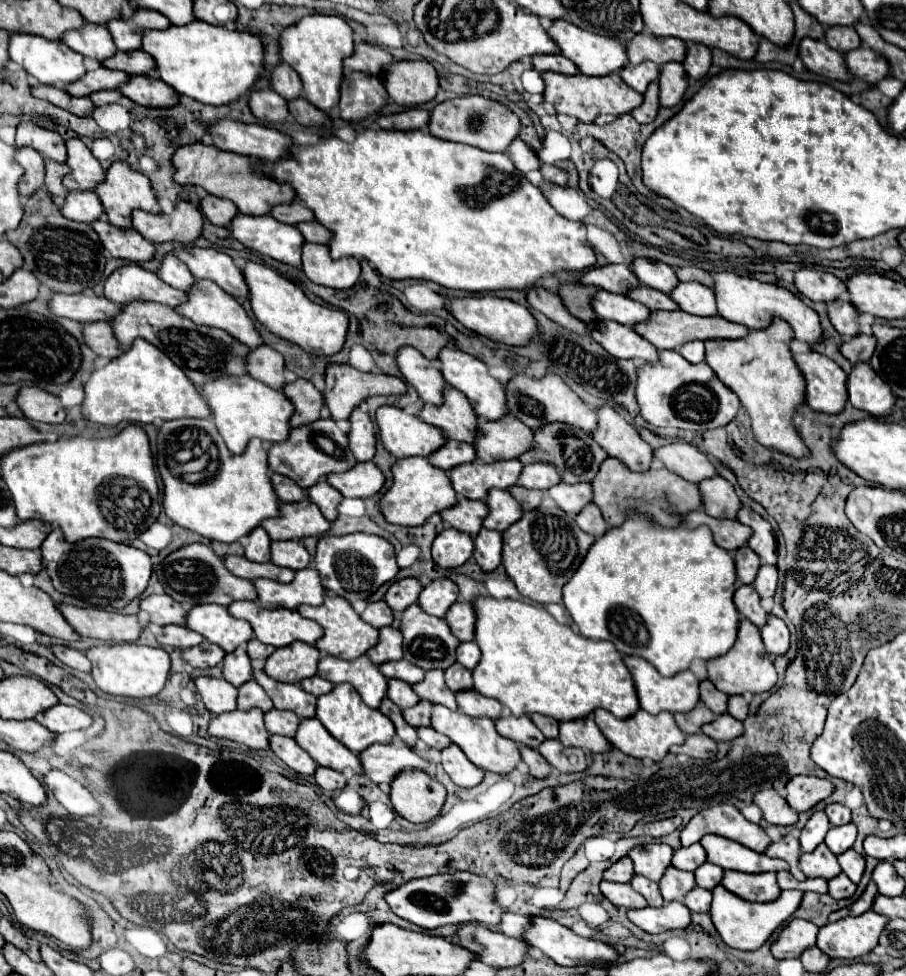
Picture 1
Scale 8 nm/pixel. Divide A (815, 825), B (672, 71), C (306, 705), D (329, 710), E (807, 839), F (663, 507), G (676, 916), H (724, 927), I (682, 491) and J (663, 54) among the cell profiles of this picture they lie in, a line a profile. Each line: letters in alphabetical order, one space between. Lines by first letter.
A E
B
C
D
F I
G
H
J

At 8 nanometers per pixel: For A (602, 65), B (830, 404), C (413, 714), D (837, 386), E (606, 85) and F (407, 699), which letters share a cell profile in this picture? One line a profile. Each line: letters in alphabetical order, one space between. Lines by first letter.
A
B D
C
E
F

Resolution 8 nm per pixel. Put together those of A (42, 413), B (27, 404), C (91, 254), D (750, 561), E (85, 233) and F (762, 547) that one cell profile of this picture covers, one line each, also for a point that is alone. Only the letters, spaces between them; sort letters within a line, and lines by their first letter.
A B
C E
D
F

